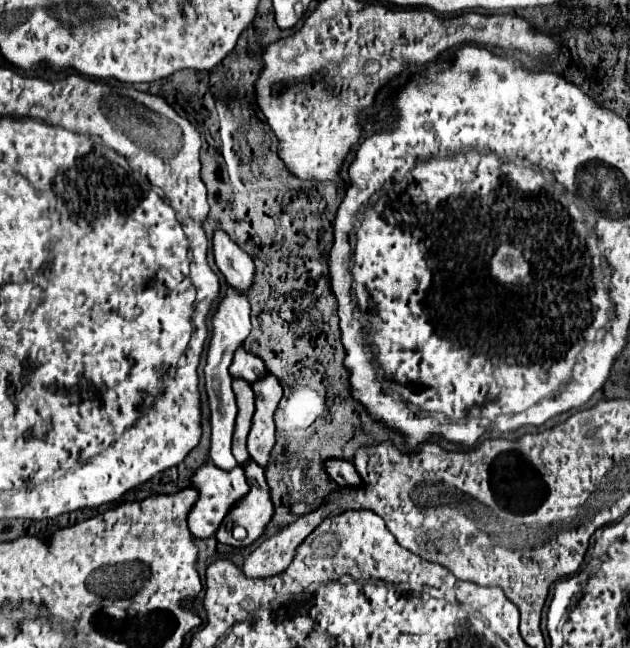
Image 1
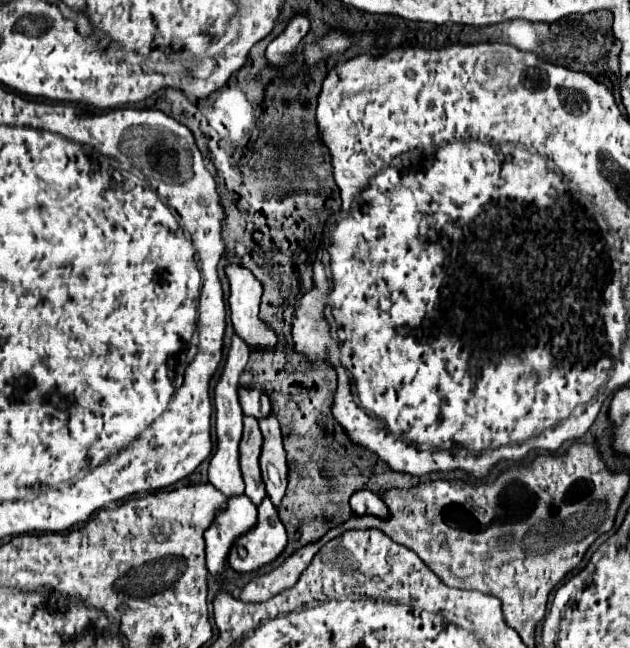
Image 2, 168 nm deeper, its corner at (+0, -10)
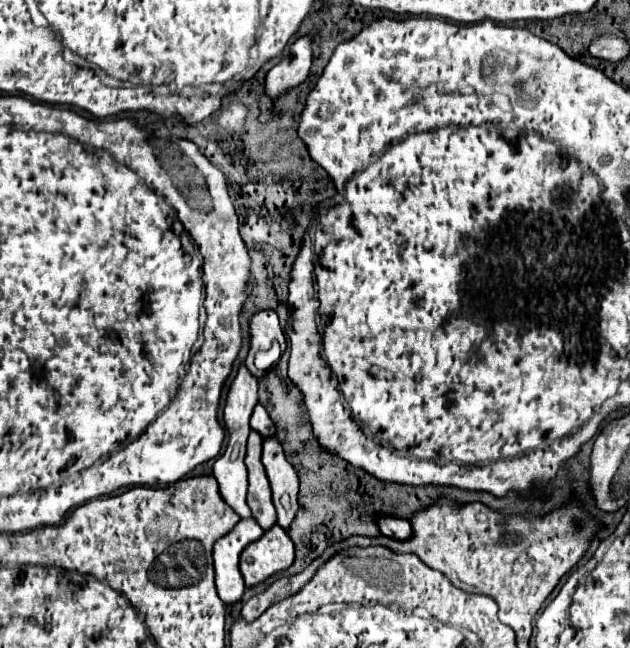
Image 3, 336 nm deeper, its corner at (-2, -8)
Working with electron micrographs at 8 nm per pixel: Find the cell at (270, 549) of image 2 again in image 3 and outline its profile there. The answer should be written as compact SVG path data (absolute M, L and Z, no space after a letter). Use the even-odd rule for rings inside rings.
M277 523L261 539L249 543L241 553L241 575L245 583L257 585L273 573L287 569L295 559L293 541Z

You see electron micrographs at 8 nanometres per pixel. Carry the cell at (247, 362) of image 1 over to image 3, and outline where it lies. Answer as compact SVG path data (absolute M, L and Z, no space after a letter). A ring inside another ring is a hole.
M259 403L255 405L253 415L251 415L251 427L253 427L255 431L259 431L263 437L267 437L267 435L275 435L275 425L273 425L273 421L269 419L265 407L259 405Z

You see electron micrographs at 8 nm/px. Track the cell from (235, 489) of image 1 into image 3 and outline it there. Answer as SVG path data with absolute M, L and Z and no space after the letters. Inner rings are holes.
M249 517L241 519L225 537L217 539L213 545L213 565L215 565L215 587L223 603L235 603L241 599L245 581L239 571L239 555L245 545L257 541L263 529Z

